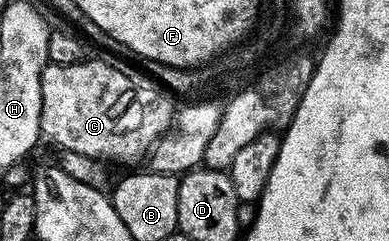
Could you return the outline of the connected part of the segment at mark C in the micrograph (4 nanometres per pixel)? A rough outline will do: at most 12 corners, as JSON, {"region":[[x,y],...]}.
{"region":[[97,59],[48,63],[42,137],[102,163],[143,160],[169,92]]}

